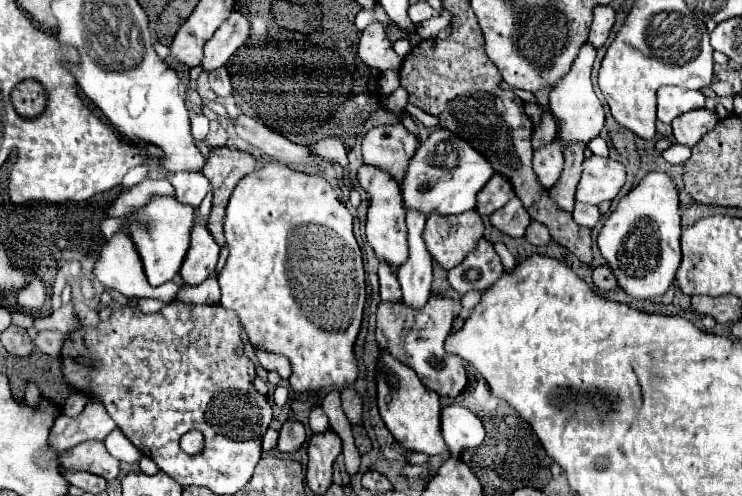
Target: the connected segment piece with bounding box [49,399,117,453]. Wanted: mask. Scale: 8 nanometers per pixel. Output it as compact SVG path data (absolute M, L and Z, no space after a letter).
M87 401L87 407L77 417L61 415L57 417L53 429L51 429L51 447L59 453L69 451L69 447L75 447L83 441L105 441L105 437L115 431L115 421L107 415L105 407L95 401Z

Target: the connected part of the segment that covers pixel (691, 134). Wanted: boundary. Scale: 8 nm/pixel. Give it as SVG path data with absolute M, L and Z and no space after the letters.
M695 109L689 113L679 115L679 119L673 119L673 137L679 145L693 147L699 143L699 139L711 131L719 120L718 115L709 109Z

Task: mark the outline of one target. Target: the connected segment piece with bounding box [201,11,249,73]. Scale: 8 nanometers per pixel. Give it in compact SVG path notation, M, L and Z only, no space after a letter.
M233 11L229 19L215 31L213 39L205 43L205 57L201 61L201 69L209 73L225 65L227 59L245 43L247 37L249 21L239 11Z

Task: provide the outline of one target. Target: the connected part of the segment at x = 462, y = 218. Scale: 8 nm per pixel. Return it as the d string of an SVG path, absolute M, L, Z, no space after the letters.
M465 211L463 215L447 217L429 215L423 229L423 241L433 261L449 271L477 247L483 231L485 225L477 211Z

